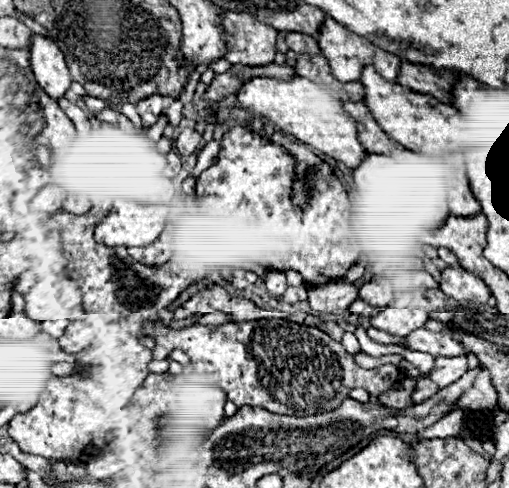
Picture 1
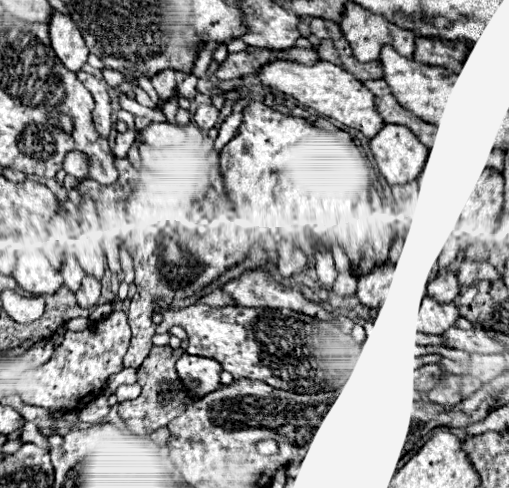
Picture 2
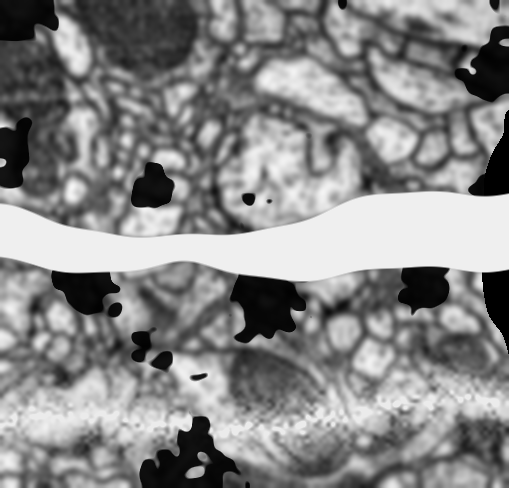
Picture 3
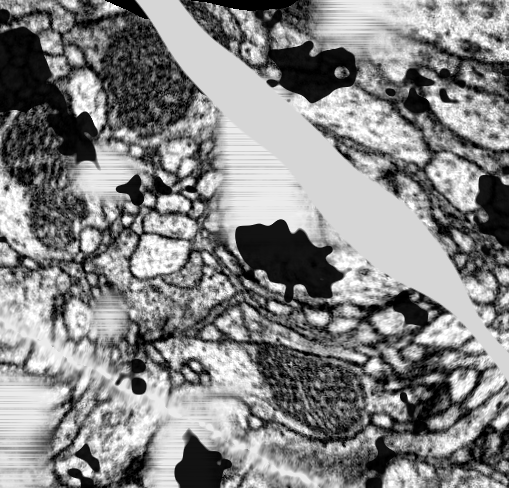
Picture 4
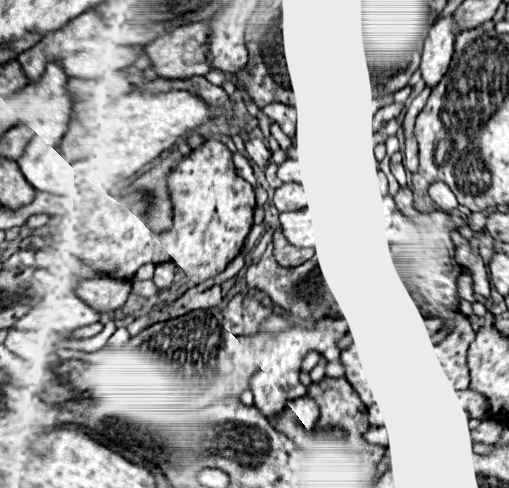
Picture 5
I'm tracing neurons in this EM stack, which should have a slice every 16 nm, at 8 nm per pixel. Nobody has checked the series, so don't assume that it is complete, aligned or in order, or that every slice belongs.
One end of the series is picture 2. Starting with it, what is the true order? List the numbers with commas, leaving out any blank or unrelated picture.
2, 1, 5, 3, 4

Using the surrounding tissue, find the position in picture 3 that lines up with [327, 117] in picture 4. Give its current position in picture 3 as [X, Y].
[287, 90]

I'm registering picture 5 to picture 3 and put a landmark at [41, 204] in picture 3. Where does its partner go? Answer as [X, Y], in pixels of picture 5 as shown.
[479, 204]

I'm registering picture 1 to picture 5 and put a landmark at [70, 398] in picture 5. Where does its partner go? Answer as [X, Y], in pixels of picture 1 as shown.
[387, 403]

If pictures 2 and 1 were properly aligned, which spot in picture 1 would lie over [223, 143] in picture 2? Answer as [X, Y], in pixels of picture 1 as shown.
[201, 170]

